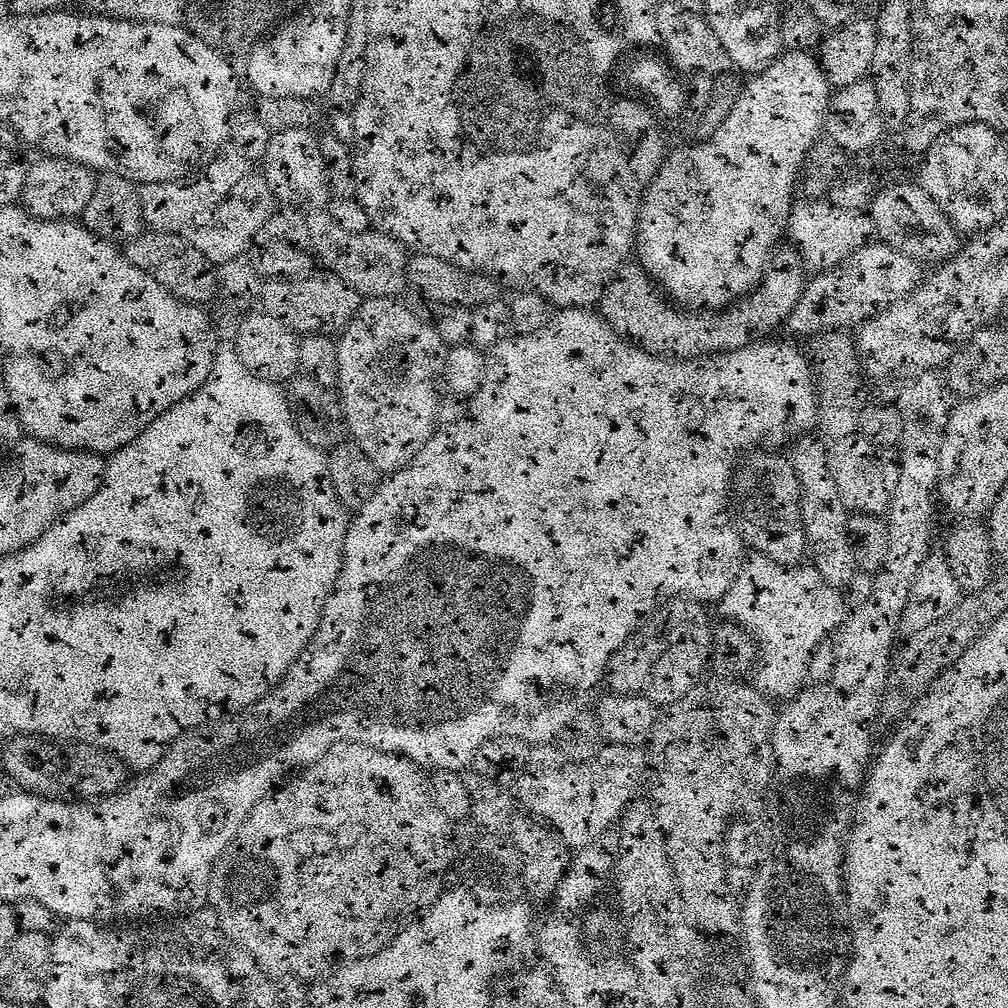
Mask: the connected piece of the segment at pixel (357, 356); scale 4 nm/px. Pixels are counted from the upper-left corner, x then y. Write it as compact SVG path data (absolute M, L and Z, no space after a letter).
M370 296L360 301L360 309L339 333L336 340L338 354L338 395L344 411L348 436L374 462L382 474L402 470L426 446L438 427L438 399L436 379L441 379L449 345L438 338L438 330L423 315L411 312L399 299L391 296Z

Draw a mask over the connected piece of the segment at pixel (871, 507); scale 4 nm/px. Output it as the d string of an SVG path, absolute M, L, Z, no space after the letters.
M859 434L840 436L828 448L830 474L834 474L834 483L838 485L838 494L842 494L842 502L852 512L887 513L890 506L890 494L894 494L894 485L900 477L900 462L897 453L889 445L870 442L870 438Z

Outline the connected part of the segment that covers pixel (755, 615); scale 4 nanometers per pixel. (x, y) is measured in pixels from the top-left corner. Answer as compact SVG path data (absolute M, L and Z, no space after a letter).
M755 554L745 559L738 578L734 578L730 590L726 590L724 597L718 601L718 608L725 616L723 618L725 621L735 622L752 637L758 649L758 659L754 664L754 669L756 668L754 684L765 696L776 702L784 702L805 687L809 679L808 663L812 660L812 651L824 639L824 643L829 639L830 633L842 619L840 595L841 589L828 584L826 578L822 578L822 574L818 574L818 570L814 567L779 564L770 558Z

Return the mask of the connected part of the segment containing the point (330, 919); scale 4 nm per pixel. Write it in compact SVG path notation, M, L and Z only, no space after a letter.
M338 742L330 746L330 750L326 750L326 754L322 754L322 758L315 760L311 766L285 780L280 787L272 789L256 803L254 810L250 810L246 822L242 822L230 846L226 846L218 862L214 862L214 870L208 883L207 903L216 912L224 933L238 947L246 950L246 954L254 958L256 965L265 974L273 978L315 982L349 960L370 958L370 954L378 954L378 950L385 948L400 933L406 922L431 906L444 891L442 876L454 864L452 856L454 857L454 824L446 818L446 814L442 814L442 810L438 810L438 806L434 806L425 769L398 752L374 750L374 746L366 746L362 742Z

